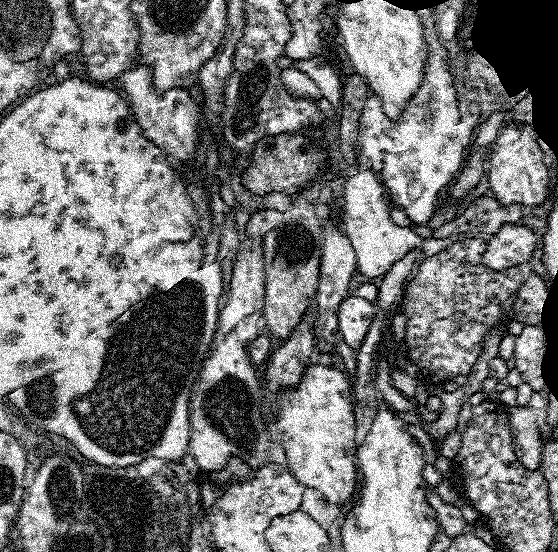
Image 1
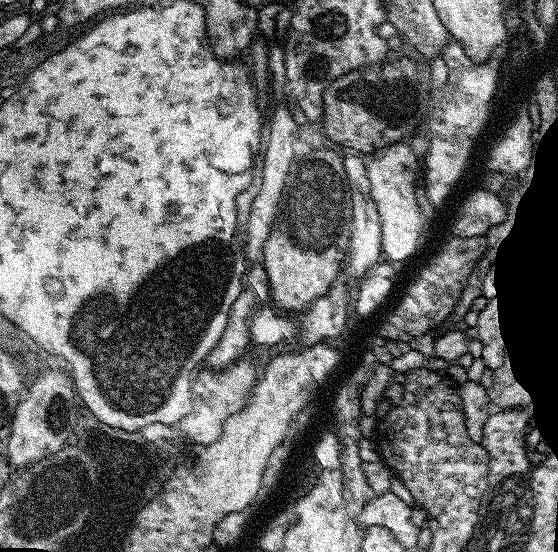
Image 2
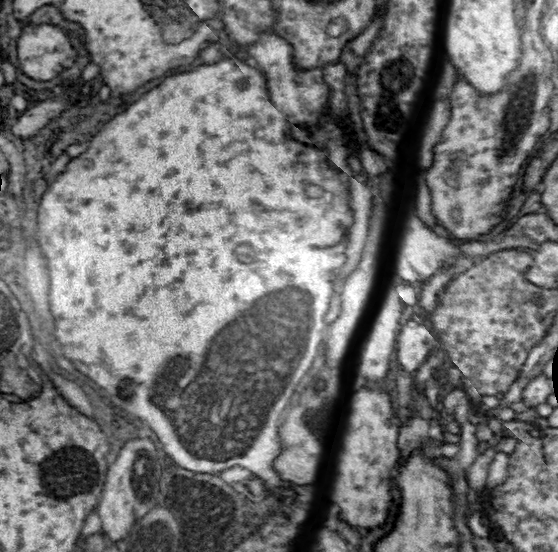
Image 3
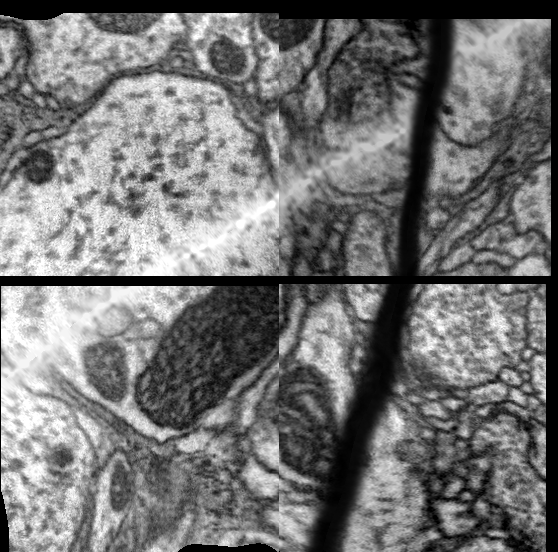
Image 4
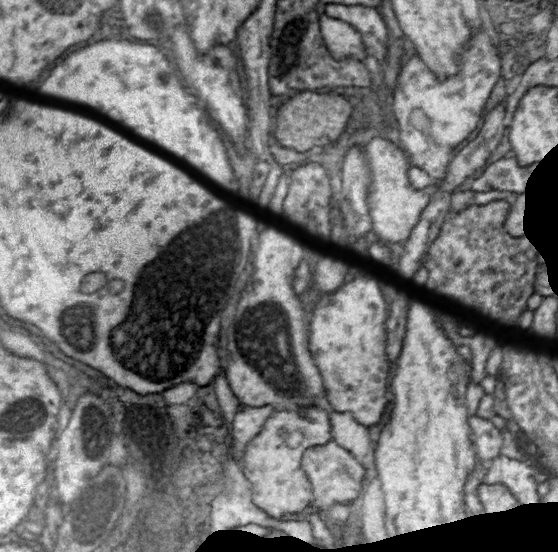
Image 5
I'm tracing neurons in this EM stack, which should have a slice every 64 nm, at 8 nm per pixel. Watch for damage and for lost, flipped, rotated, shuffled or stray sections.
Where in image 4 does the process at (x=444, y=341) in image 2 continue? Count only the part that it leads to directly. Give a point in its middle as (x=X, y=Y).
(x=512, y=378)

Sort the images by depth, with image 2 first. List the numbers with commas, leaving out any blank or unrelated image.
2, 3, 1, 5, 4

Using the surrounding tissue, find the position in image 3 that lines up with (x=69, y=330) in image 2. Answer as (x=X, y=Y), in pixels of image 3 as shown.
(x=150, y=383)

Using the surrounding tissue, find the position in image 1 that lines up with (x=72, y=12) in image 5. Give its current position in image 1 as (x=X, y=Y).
(x=31, y=61)

